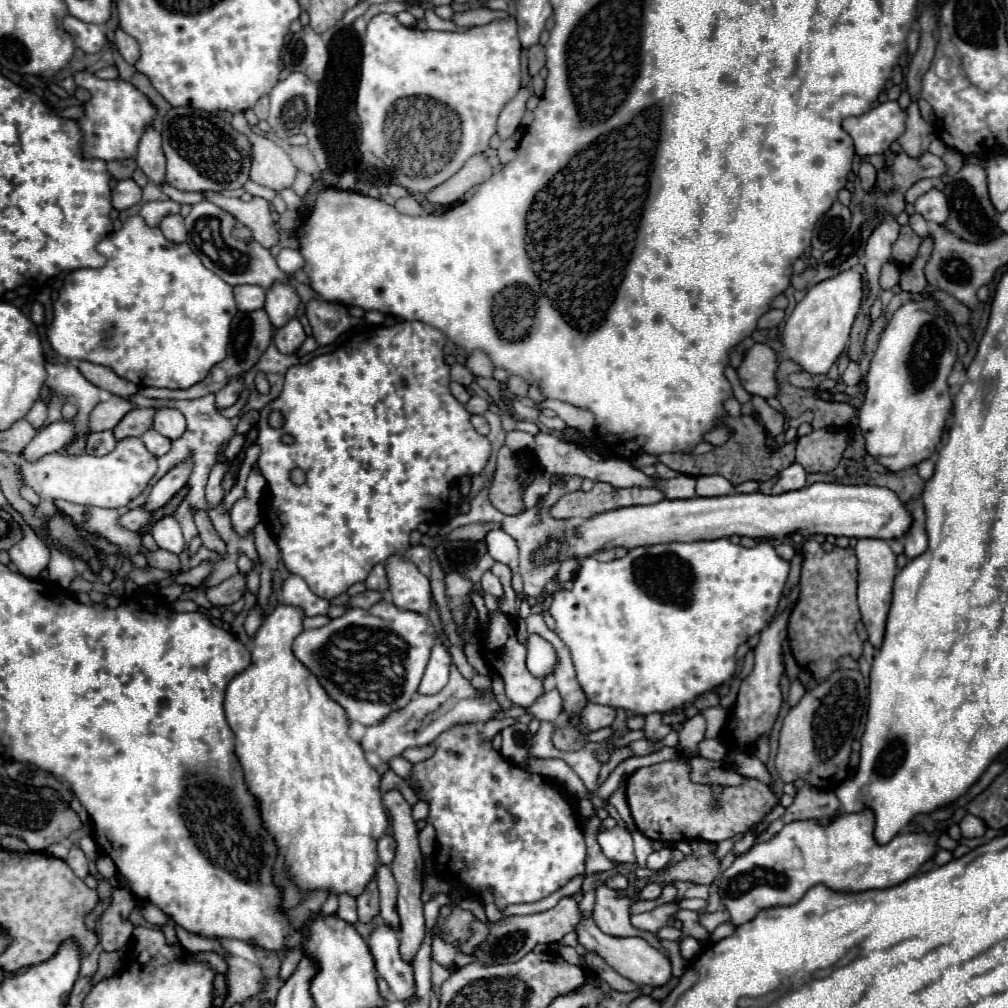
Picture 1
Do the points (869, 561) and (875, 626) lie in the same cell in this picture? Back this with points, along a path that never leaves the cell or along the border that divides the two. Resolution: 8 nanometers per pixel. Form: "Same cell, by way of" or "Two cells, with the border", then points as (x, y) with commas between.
Same cell, by way of (877, 593)

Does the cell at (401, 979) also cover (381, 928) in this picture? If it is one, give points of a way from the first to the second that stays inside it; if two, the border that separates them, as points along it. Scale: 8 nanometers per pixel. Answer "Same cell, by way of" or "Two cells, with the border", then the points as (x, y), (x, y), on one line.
Same cell, by way of (390, 975)

